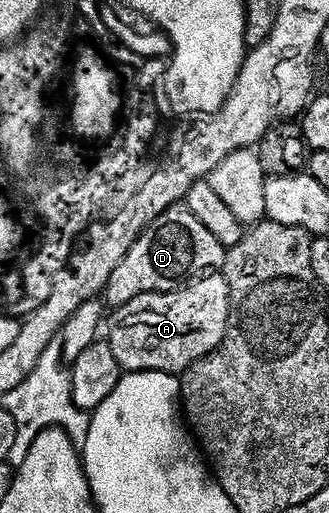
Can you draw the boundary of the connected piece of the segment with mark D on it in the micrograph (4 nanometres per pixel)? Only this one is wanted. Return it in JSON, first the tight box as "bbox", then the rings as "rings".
{"bbox":[104,206,227,310],"rings":[[[185,206],[170,208],[146,225],[146,229],[136,238],[132,250],[128,250],[120,266],[116,266],[104,293],[105,307],[113,310],[122,308],[137,296],[174,292],[211,270],[225,269],[227,251],[200,223],[196,214],[189,212]]]}

